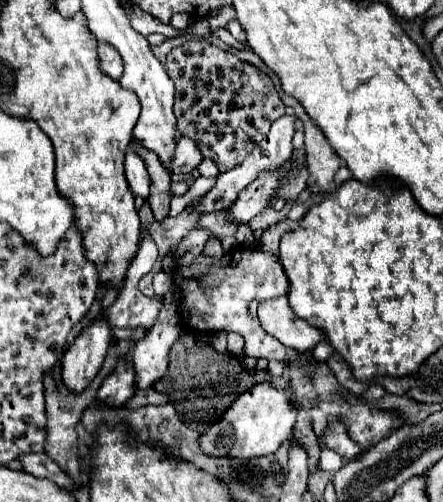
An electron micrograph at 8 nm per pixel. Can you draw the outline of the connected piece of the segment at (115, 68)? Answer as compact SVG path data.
M99 42L99 60L101 60L103 72L119 80L119 76L123 74L123 60L119 60L119 54L115 52L115 48L111 48L111 44Z

